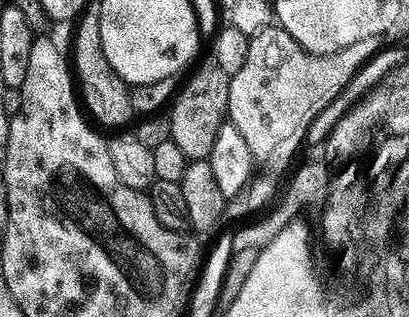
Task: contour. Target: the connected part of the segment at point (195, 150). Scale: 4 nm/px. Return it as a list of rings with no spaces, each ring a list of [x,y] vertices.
[[[214,64],[203,66],[187,83],[178,87],[177,93],[169,106],[171,119],[171,142],[185,152],[188,160],[207,160],[213,152],[213,143],[217,132],[228,121],[230,77],[221,72]]]

